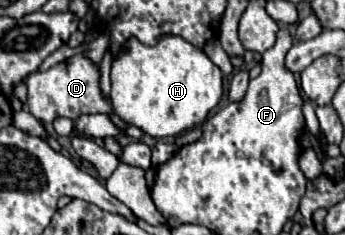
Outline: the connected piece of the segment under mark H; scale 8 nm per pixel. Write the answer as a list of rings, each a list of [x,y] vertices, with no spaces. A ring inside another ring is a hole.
[[[166,36],[156,46],[128,40],[128,52],[112,62],[112,106],[116,114],[154,138],[172,138],[202,124],[222,98],[222,72],[204,50],[178,36]]]

